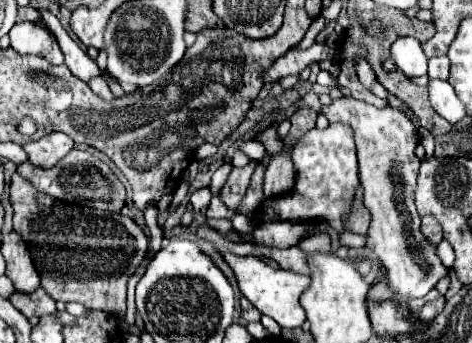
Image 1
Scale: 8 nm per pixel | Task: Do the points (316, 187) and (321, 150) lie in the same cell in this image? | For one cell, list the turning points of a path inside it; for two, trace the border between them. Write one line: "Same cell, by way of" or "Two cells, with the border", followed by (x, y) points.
Same cell, by way of (325, 180)

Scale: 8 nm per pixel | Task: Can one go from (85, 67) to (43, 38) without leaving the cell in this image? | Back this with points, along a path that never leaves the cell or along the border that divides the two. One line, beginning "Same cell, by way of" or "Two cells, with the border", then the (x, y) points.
Two cells, with the border (42, 23), (49, 28), (49, 31), (53, 33), (55, 39), (57, 39), (57, 41), (59, 42), (61, 51), (64, 55), (64, 64)

